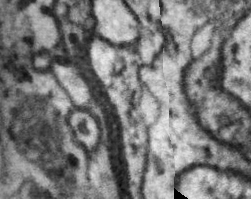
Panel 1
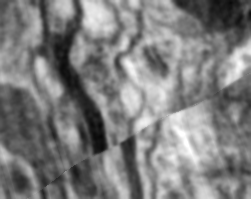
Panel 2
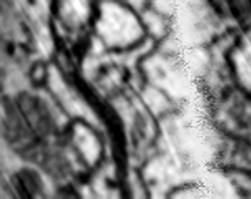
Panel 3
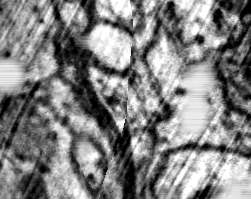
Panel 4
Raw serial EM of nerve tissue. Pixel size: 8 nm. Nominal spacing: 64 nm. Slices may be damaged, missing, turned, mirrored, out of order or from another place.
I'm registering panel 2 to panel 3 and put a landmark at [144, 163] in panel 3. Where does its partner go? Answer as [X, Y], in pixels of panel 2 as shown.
[152, 144]

